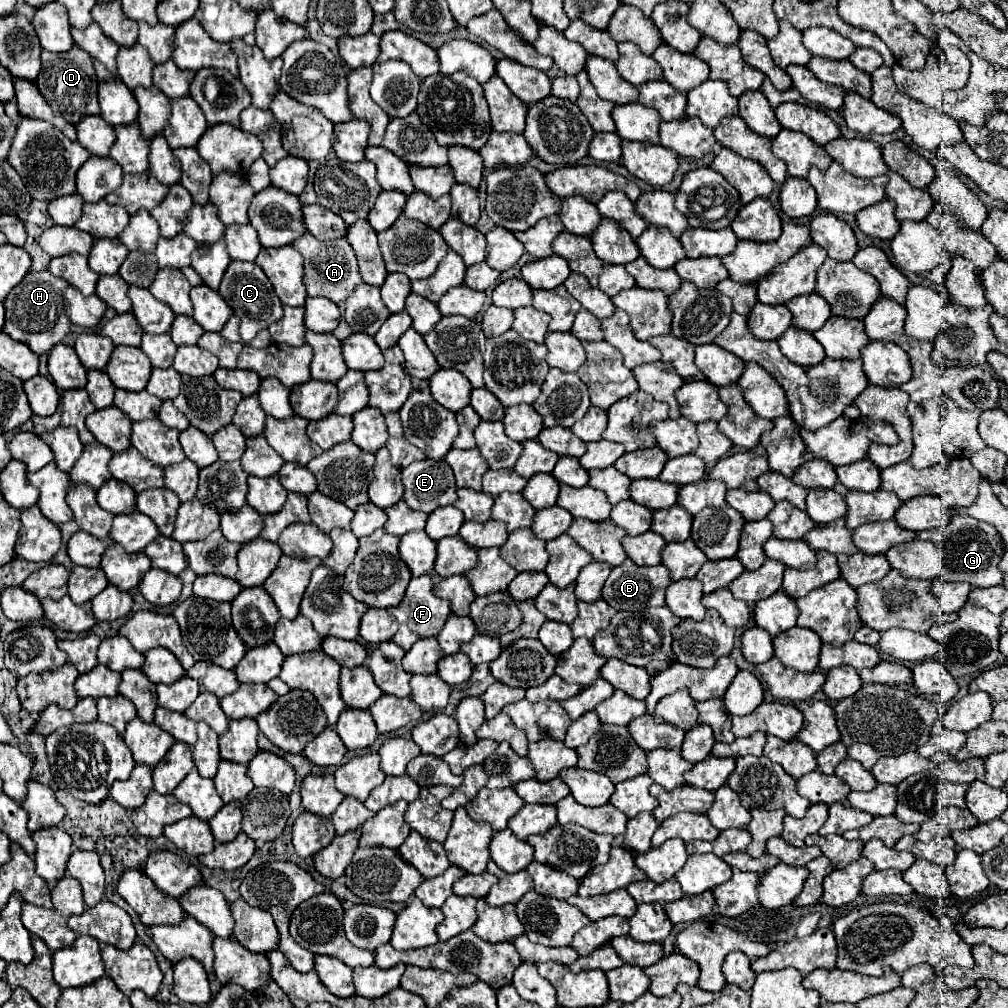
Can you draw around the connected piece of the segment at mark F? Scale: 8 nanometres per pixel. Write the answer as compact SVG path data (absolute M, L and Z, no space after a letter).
M420 576L410 580L406 596L398 606L398 612L400 628L392 640L400 648L410 650L416 640L438 634L450 614L450 606L448 600L442 600L432 594L432 578Z

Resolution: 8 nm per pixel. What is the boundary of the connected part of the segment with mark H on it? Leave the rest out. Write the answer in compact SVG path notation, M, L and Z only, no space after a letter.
M30 270L20 282L20 286L16 286L4 300L4 306L6 306L4 332L12 336L12 340L32 348L36 356L50 352L70 332L70 326L72 326L66 314L66 304L62 300L66 286L68 282L64 278L52 276L50 272Z

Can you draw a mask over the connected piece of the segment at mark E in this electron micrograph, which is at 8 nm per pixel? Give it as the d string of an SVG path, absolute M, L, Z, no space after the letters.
M418 460L402 470L404 502L426 514L456 502L452 468L444 460Z

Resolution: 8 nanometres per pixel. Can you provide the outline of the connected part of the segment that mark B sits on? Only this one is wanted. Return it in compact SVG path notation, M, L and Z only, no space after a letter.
M626 558L620 566L612 568L612 574L608 576L604 588L602 588L602 598L614 608L614 610L628 610L628 612L638 612L646 610L652 606L664 606L664 592L670 584L670 574L668 568L662 564L650 566L650 568L640 568Z

